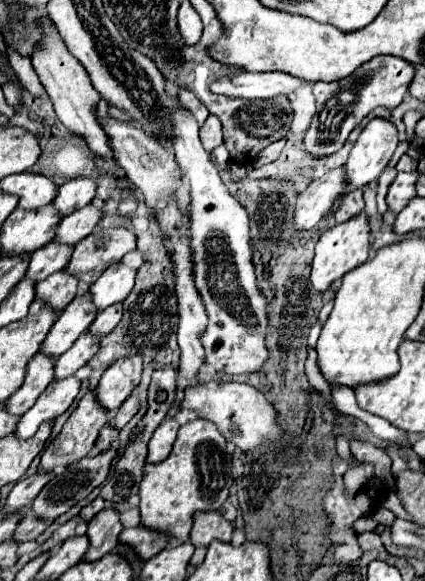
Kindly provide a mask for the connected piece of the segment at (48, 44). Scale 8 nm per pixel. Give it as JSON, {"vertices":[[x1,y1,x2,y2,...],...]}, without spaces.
{"vertices":[[45,20,45,22,41,24,41,30,43,30,43,34,45,34,45,36,43,36,43,42,41,42,41,46,39,46,41,50,35,50,35,52,33,52,31,62,33,62,33,68,35,68,35,72,37,72,39,80,41,80,41,84,45,86,45,90,47,90,47,94,49,94,53,106,55,106,57,118,65,124,65,128,69,128,71,132,83,136,83,138,87,140,87,144,89,144,89,148,91,148,97,156,101,156,101,158,113,162,115,158,113,158,111,148,107,146,107,134,103,132,103,128,99,126,97,118,93,116,93,106,97,106,97,102,99,102,99,98,101,98,99,92,91,86,91,80,89,80,85,68,83,68,83,66,69,54,69,50,65,48,65,44,63,44,63,40,61,40,61,36,59,36,59,32,57,32,57,26,51,24,49,20]]}

